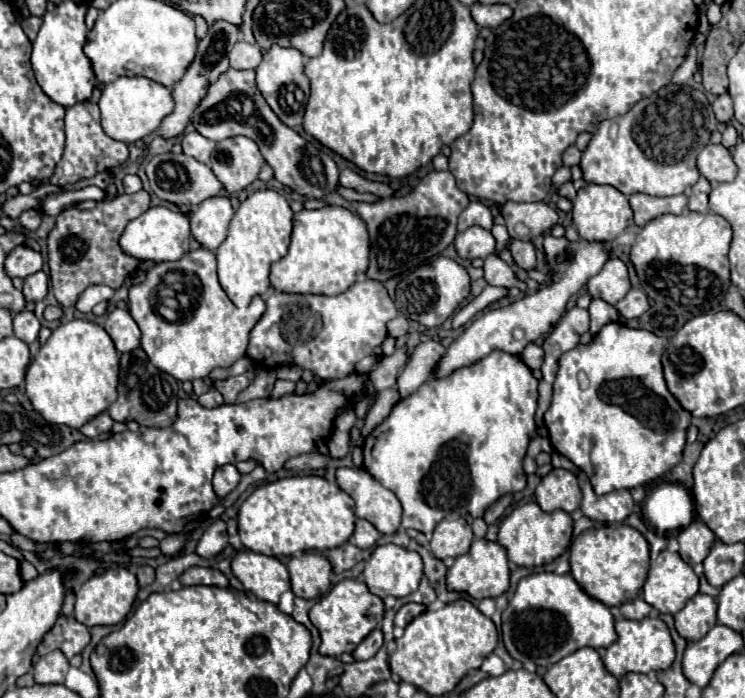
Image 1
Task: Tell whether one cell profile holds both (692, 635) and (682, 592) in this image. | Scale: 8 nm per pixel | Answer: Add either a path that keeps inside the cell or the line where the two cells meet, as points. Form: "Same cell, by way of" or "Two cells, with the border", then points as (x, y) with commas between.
Two cells, with the border (674, 615), (677, 614), (680, 610), (682, 610), (682, 608), (684, 608), (686, 602), (688, 602), (690, 598), (693, 598), (696, 594), (699, 593)

